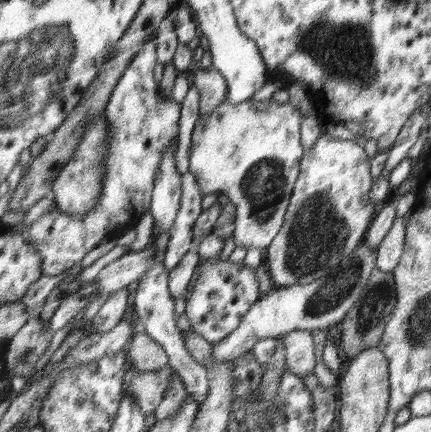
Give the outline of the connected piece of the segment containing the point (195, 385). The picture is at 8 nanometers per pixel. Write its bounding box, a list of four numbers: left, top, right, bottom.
[134,259,211,403]

